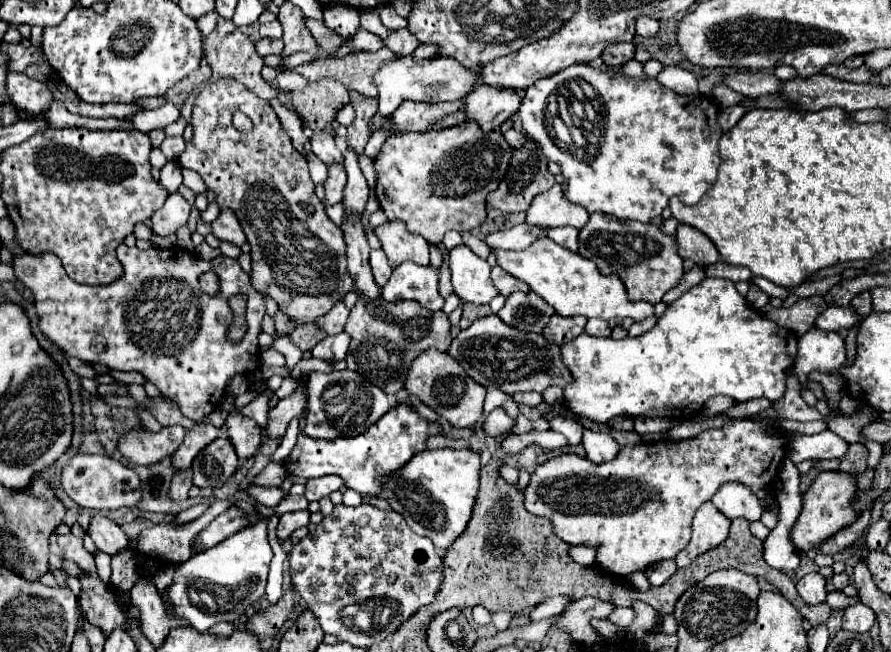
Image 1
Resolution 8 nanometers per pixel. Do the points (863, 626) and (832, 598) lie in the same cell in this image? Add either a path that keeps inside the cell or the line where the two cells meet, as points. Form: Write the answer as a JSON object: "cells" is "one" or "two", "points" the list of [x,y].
{"cells":"two","points":[[843,611],[847,607],[850,607],[851,605],[855,605],[855,603],[860,602]]}

